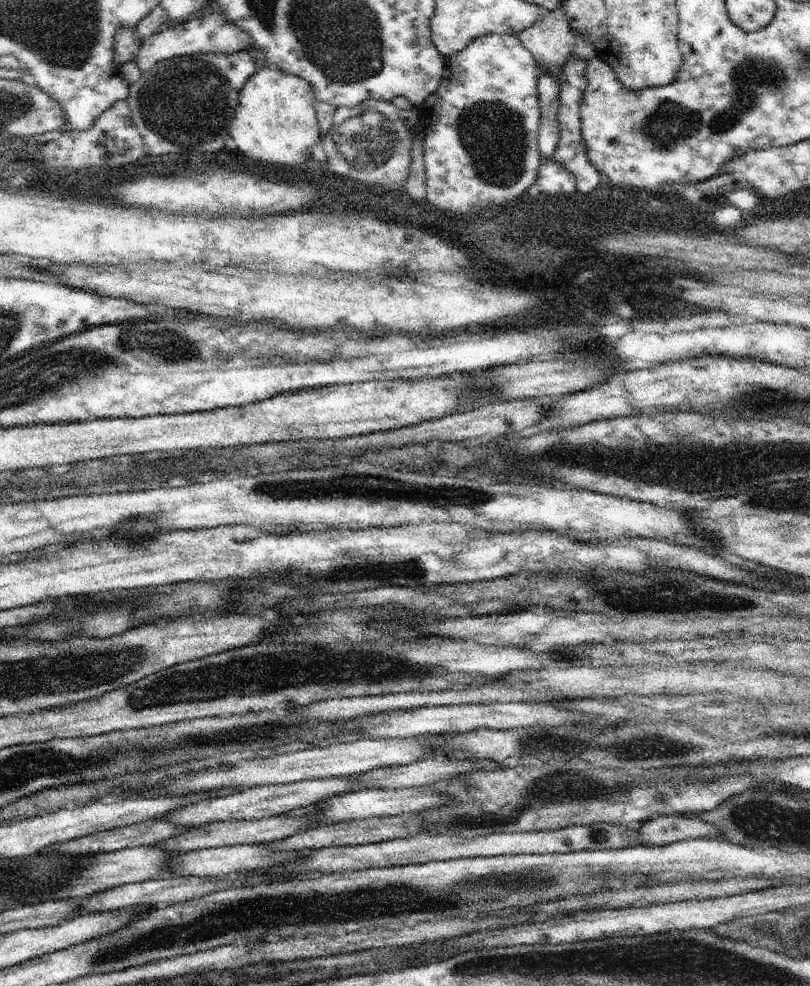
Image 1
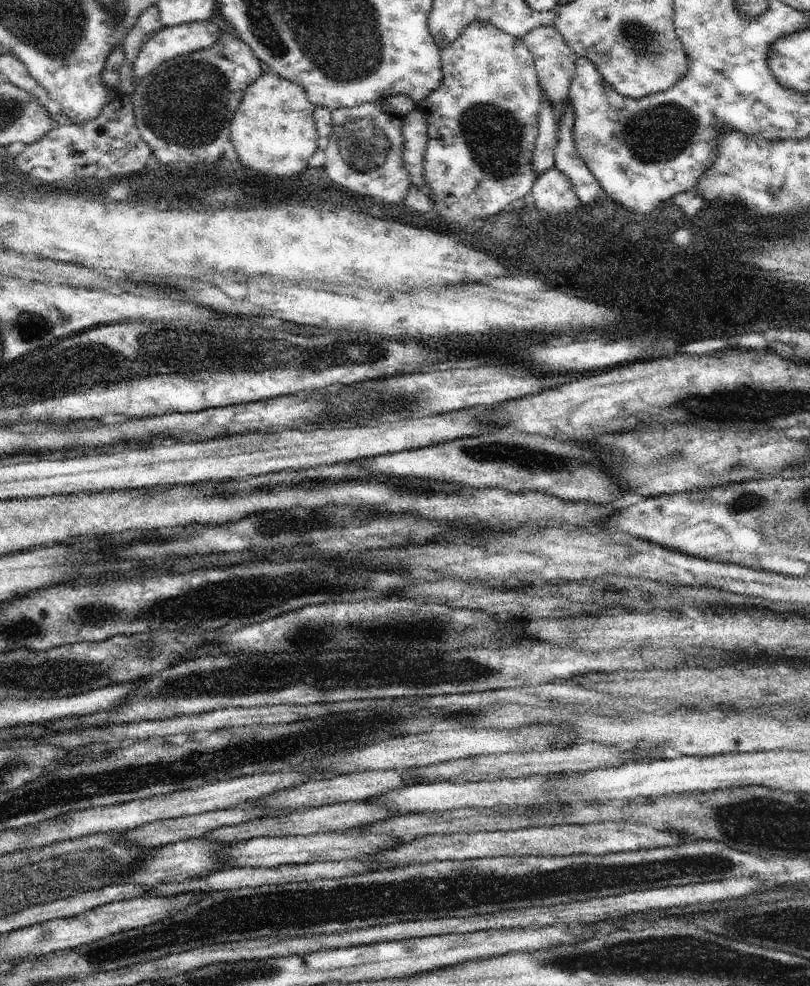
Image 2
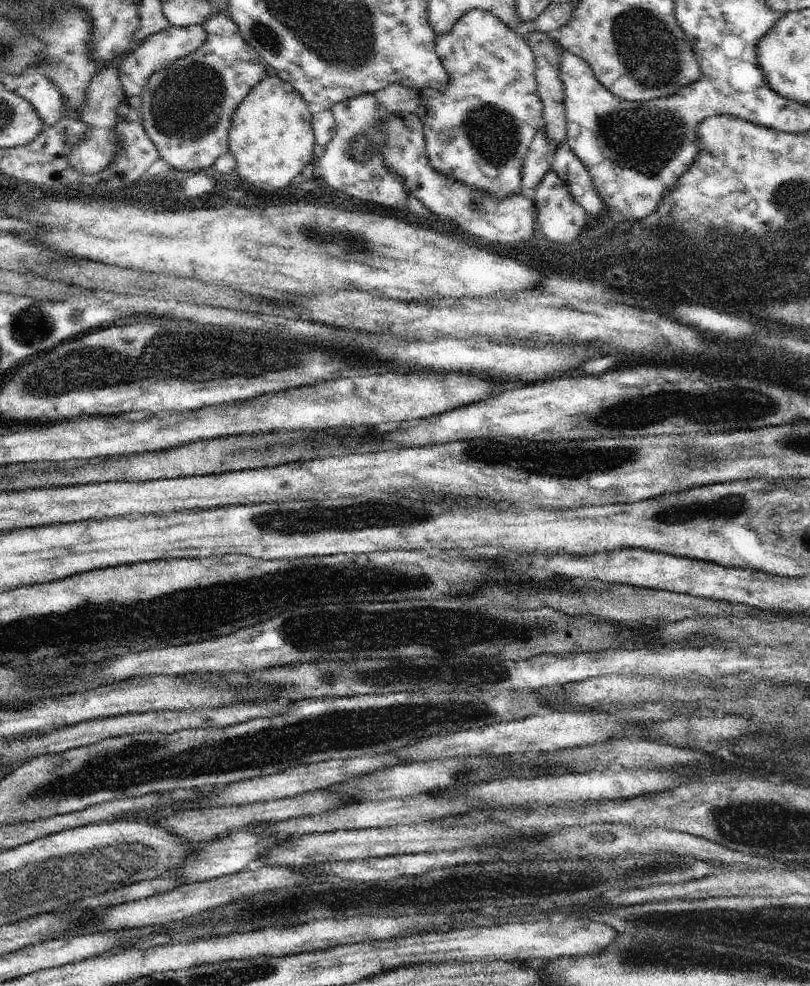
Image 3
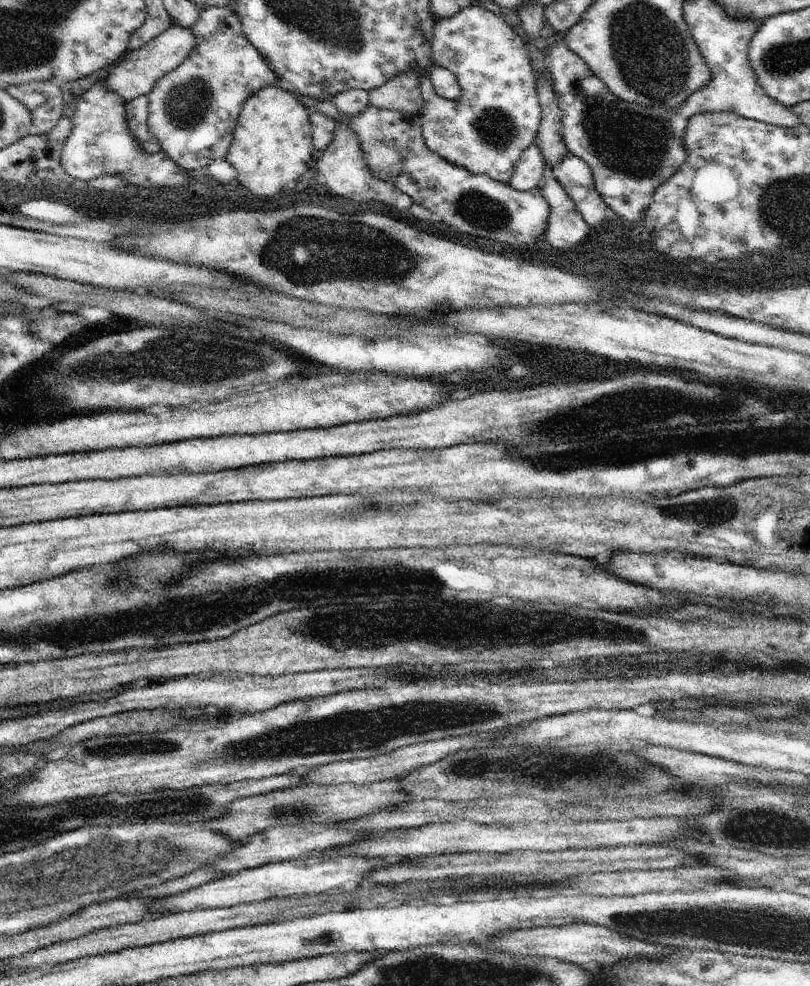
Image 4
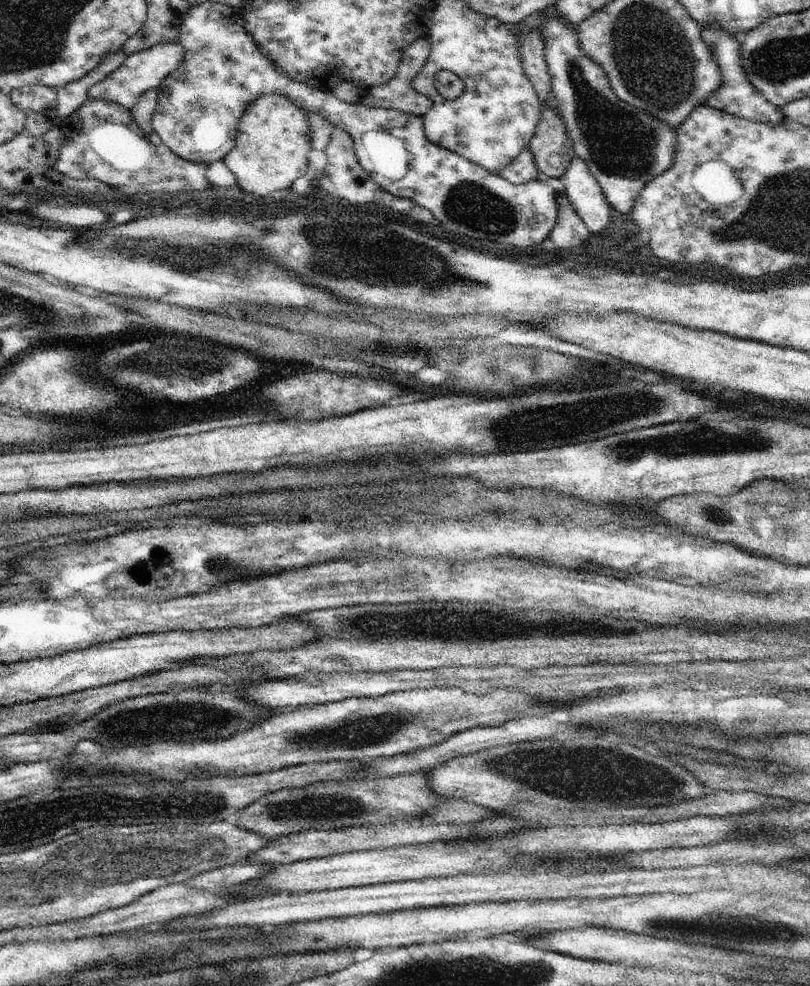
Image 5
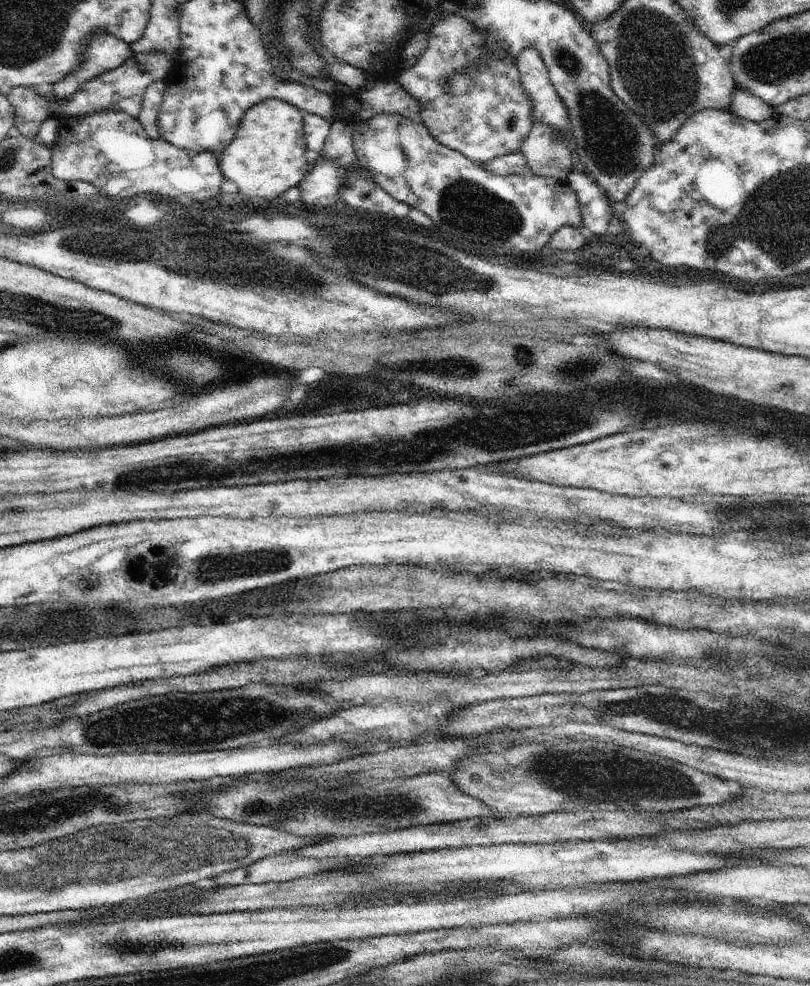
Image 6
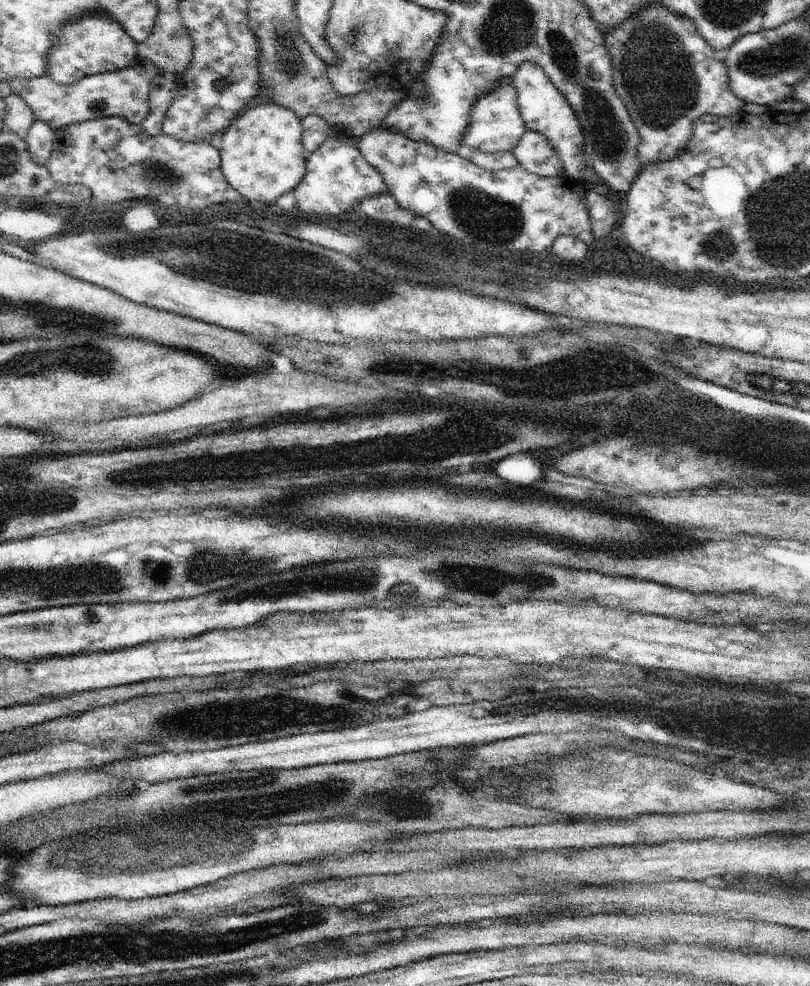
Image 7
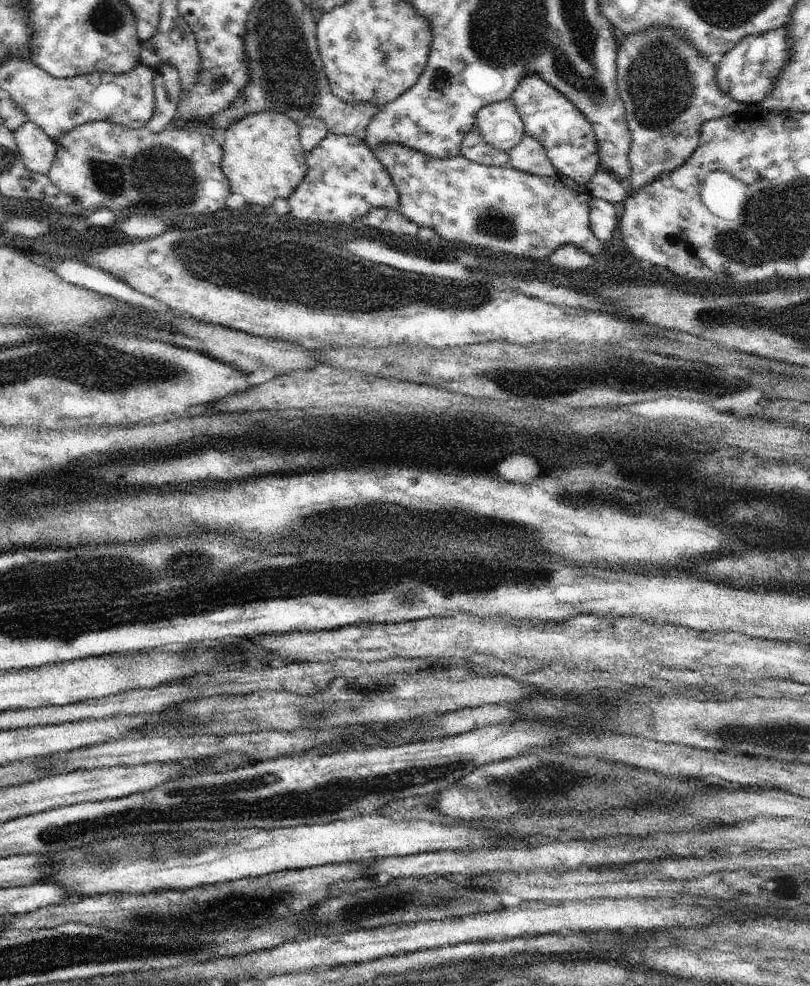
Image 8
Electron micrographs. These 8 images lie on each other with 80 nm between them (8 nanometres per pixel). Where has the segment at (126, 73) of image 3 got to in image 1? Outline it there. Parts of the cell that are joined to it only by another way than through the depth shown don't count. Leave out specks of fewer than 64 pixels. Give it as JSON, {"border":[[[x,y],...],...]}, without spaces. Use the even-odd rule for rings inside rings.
{"border":[[[216,11],[211,14],[194,16],[184,22],[168,24],[163,29],[151,34],[142,42],[136,56],[136,62],[143,73],[157,62],[174,58],[174,56],[236,54],[240,50],[252,50],[252,48],[254,46],[250,42],[250,36],[244,34],[243,30],[240,30],[232,22],[228,22],[228,18],[224,14],[218,14]]]}

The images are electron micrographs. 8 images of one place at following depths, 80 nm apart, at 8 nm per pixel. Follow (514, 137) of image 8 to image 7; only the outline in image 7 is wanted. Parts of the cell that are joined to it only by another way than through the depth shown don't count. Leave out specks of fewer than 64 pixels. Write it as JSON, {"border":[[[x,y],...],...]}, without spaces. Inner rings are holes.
{"border":[[[500,81],[489,93],[484,93],[471,106],[470,122],[462,133],[459,154],[470,159],[474,149],[483,153],[497,153],[498,151],[511,151],[522,135],[527,131],[525,120],[522,118],[518,102],[516,87],[512,81]]]}

